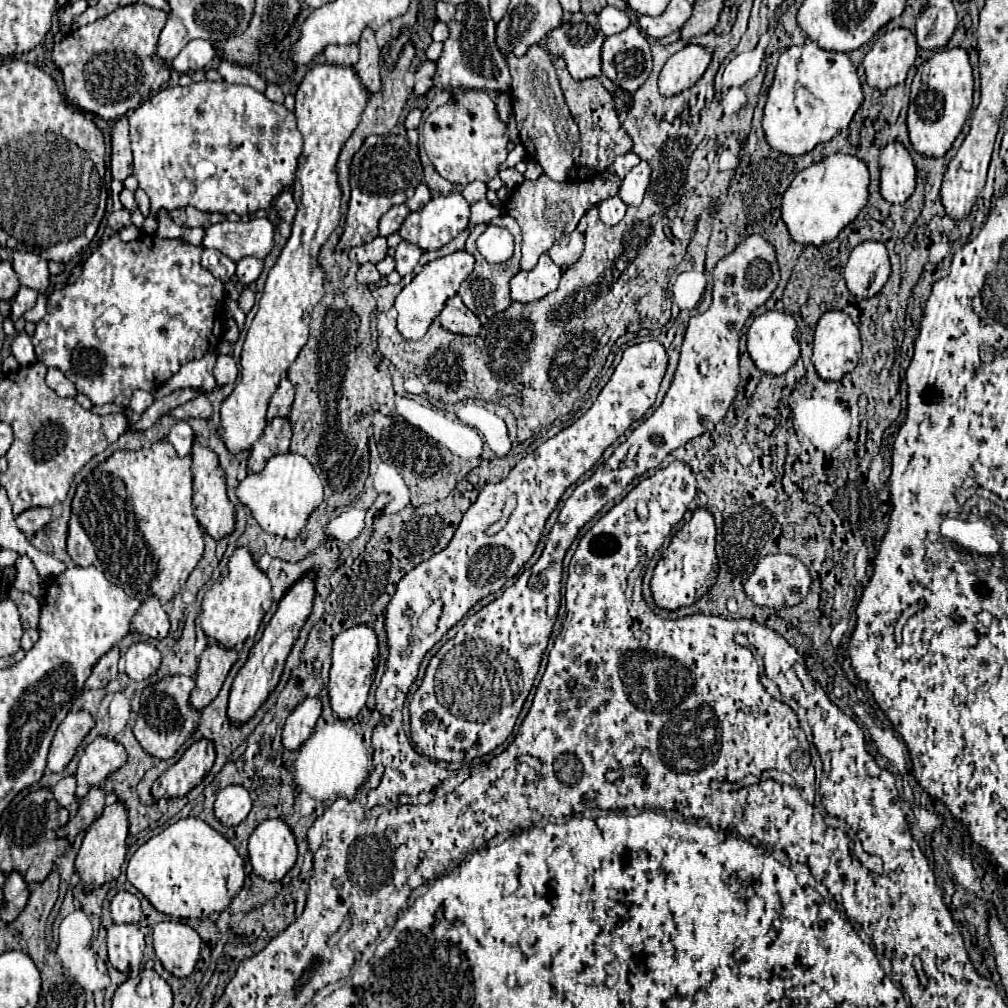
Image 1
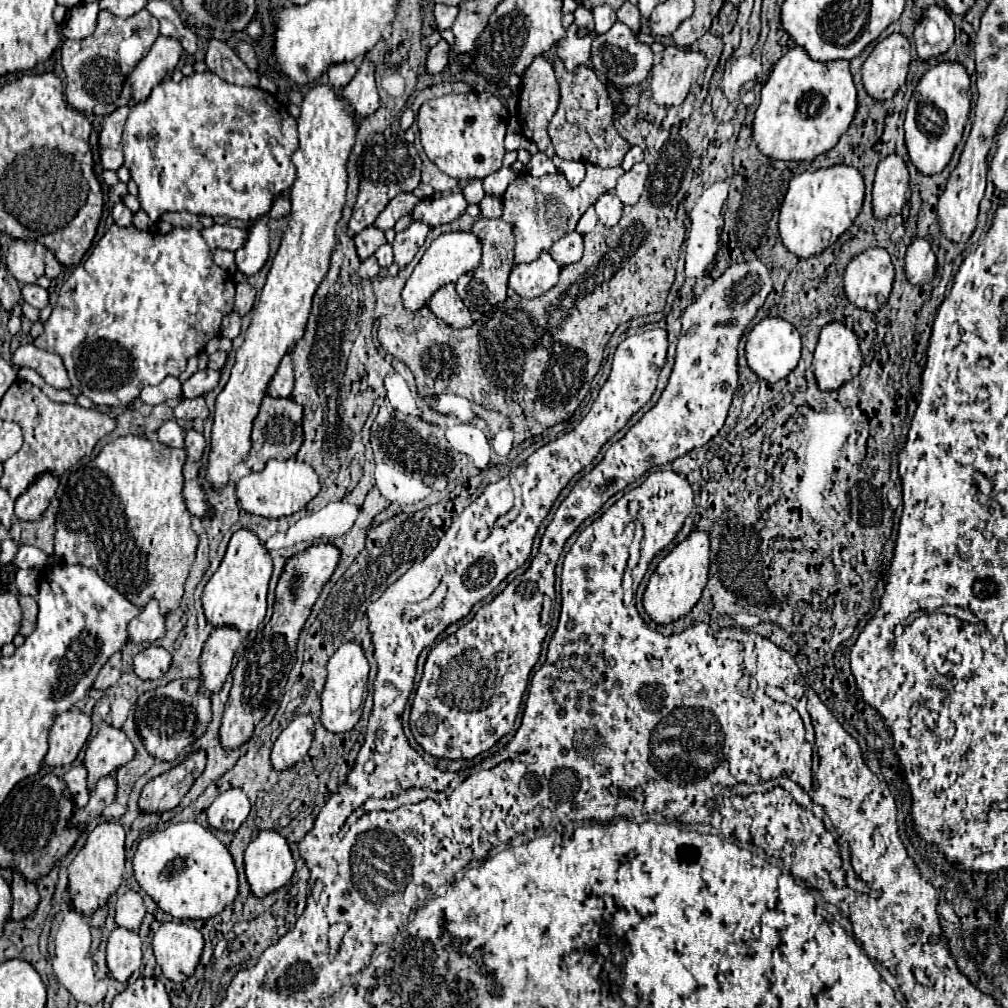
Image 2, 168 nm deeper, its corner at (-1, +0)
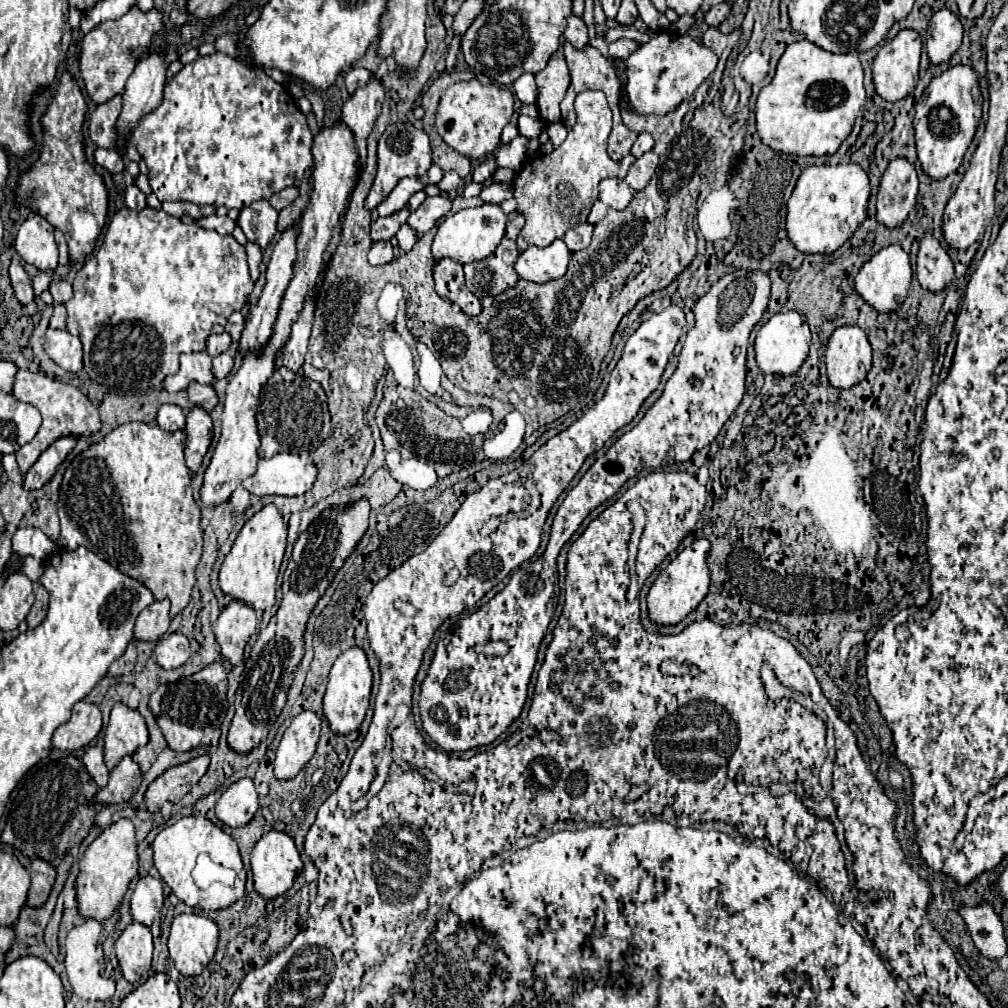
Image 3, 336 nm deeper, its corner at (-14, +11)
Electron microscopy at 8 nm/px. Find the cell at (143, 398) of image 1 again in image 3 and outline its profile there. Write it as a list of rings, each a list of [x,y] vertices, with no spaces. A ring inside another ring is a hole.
[[[192,352],[180,356],[180,370],[168,380],[164,380],[164,388],[168,392],[178,392],[186,390],[188,384],[196,380],[200,384],[212,384],[214,374],[212,374],[212,358],[206,352]]]

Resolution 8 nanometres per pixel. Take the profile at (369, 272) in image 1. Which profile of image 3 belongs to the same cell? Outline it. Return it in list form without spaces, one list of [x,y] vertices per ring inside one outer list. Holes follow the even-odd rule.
[[[388,240],[374,242],[370,252],[368,252],[370,264],[388,264],[392,258],[394,258],[394,250],[392,250],[392,244]]]

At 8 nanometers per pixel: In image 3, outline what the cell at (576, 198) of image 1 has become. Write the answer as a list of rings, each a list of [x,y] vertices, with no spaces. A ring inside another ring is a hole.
[[[582,90],[576,96],[574,108],[576,108],[578,120],[576,120],[576,124],[572,128],[568,128],[566,142],[560,148],[556,148],[552,154],[544,154],[540,158],[528,160],[516,172],[516,178],[514,178],[514,184],[512,184],[514,198],[518,202],[518,212],[526,218],[526,226],[520,230],[520,234],[516,238],[516,244],[518,244],[518,250],[520,252],[524,248],[532,246],[532,244],[534,246],[548,246],[554,238],[562,238],[568,228],[574,228],[578,224],[584,224],[586,218],[588,218],[588,214],[590,214],[592,204],[598,198],[598,184],[600,184],[600,180],[610,178],[610,176],[624,178],[626,172],[628,172],[628,168],[636,160],[634,156],[626,156],[626,158],[614,162],[606,154],[606,140],[608,140],[608,134],[610,134],[610,128],[612,128],[612,112],[608,108],[608,102],[606,102],[604,92],[600,92],[600,90]]]

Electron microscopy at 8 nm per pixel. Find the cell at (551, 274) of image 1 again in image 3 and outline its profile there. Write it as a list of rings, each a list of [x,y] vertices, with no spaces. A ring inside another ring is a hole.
[[[554,240],[546,248],[528,246],[516,260],[514,270],[520,278],[542,284],[566,274],[570,250],[562,240]]]

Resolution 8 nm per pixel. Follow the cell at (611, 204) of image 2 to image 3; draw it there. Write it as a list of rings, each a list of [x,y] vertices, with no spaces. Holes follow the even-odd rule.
[[[606,178],[600,182],[600,200],[614,208],[614,210],[622,210],[630,204],[634,192],[628,188],[628,184],[620,178]]]

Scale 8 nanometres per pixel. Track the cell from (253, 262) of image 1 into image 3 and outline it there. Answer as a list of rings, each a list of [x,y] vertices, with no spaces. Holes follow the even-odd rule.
[[[258,200],[240,212],[238,226],[244,230],[250,242],[266,248],[276,232],[276,220],[278,212],[268,204],[268,200]]]

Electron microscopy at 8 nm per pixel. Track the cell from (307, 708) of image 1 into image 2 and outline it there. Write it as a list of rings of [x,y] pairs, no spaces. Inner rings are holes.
[[[309,713],[295,717],[283,733],[277,737],[271,753],[273,769],[283,771],[293,767],[297,761],[301,761],[311,745],[313,739],[313,717]]]

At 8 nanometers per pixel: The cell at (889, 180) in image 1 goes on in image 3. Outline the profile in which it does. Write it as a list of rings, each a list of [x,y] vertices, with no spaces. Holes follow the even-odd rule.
[[[896,158],[888,164],[880,180],[876,220],[886,228],[900,226],[916,204],[918,176],[906,158]]]

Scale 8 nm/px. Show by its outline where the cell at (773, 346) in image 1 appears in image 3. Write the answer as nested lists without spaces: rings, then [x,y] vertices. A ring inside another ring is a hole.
[[[778,312],[774,314],[758,332],[754,348],[756,348],[756,362],[758,368],[764,374],[778,374],[778,376],[790,376],[794,374],[806,360],[810,346],[810,330],[808,322],[798,312]]]

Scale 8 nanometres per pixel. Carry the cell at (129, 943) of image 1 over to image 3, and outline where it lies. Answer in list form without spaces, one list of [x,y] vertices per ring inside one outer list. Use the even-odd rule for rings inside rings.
[[[132,922],[116,940],[116,958],[122,976],[134,984],[150,970],[152,960],[152,934],[146,926]]]

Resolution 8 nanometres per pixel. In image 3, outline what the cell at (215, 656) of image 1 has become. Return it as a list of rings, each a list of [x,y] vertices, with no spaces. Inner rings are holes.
[[[232,600],[214,622],[216,642],[220,644],[222,656],[232,666],[242,662],[244,648],[248,644],[248,638],[254,634],[256,624],[258,624],[258,618],[254,608],[242,600]]]

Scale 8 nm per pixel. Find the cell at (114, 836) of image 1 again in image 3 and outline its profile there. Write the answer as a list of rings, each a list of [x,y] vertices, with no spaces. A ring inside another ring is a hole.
[[[120,818],[110,824],[84,852],[80,860],[80,874],[76,878],[76,902],[82,918],[108,920],[120,906],[130,880],[136,876],[138,858],[136,858],[136,840],[134,824],[128,818]]]

